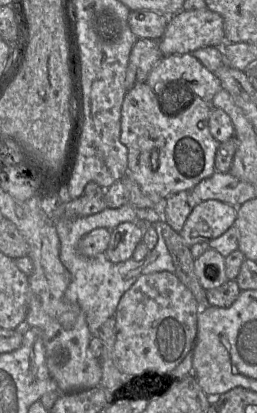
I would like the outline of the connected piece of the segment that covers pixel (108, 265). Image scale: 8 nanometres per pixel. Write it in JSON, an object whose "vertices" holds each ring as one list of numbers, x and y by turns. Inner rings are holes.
{"vertices":[[125,204,117,209,106,207,101,212,90,216,76,220,60,220,55,223,60,241,60,260,71,275,70,284,65,291,65,298,67,301,79,305,93,336,96,335,98,329,107,319,115,319,116,309,121,297,140,277,163,271,175,273,175,266,166,246,160,222,152,226,157,231,157,245,153,250,150,250,142,261,129,259,124,262,112,263,106,258,105,253,92,258,79,253,78,242,92,230,97,228,112,230,122,223,135,221,137,221,136,208,131,204]]}

